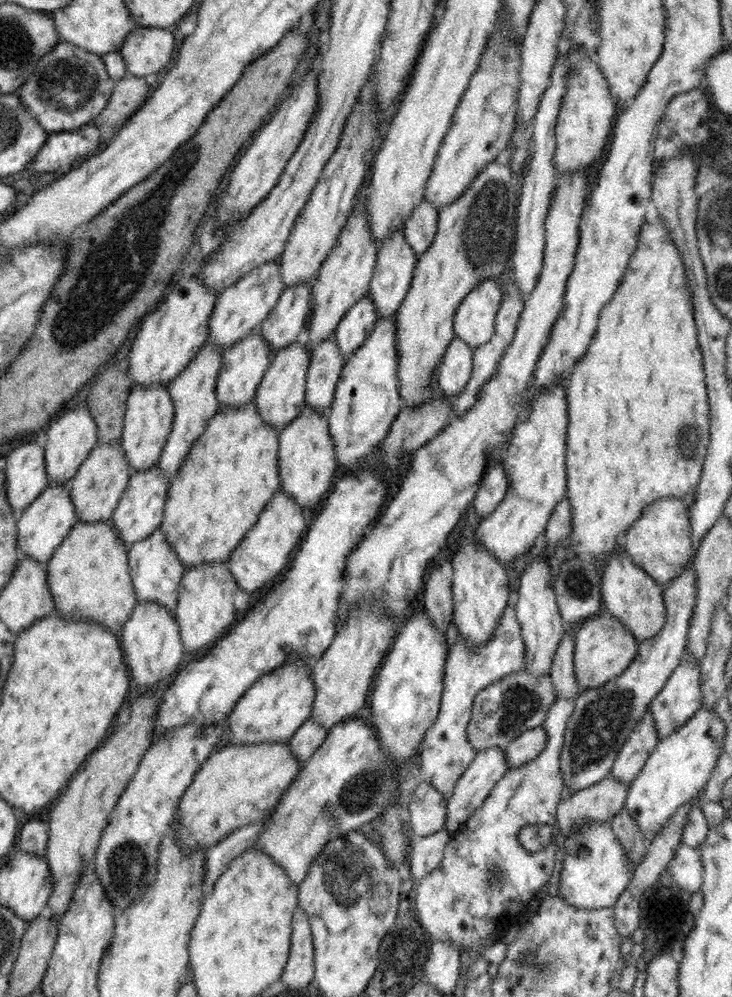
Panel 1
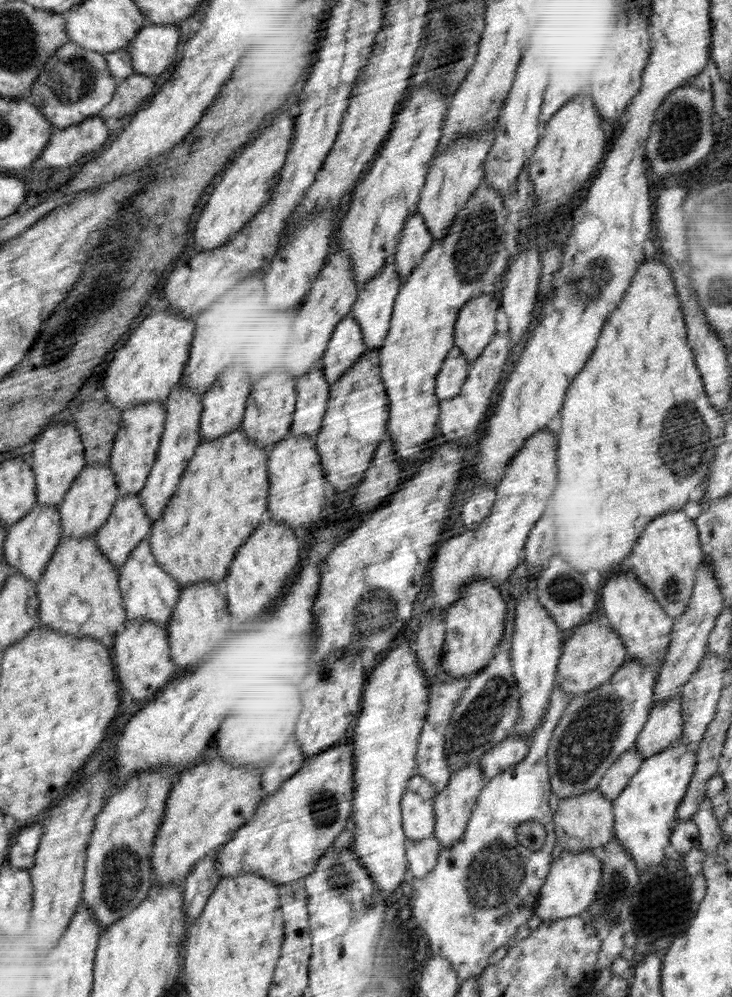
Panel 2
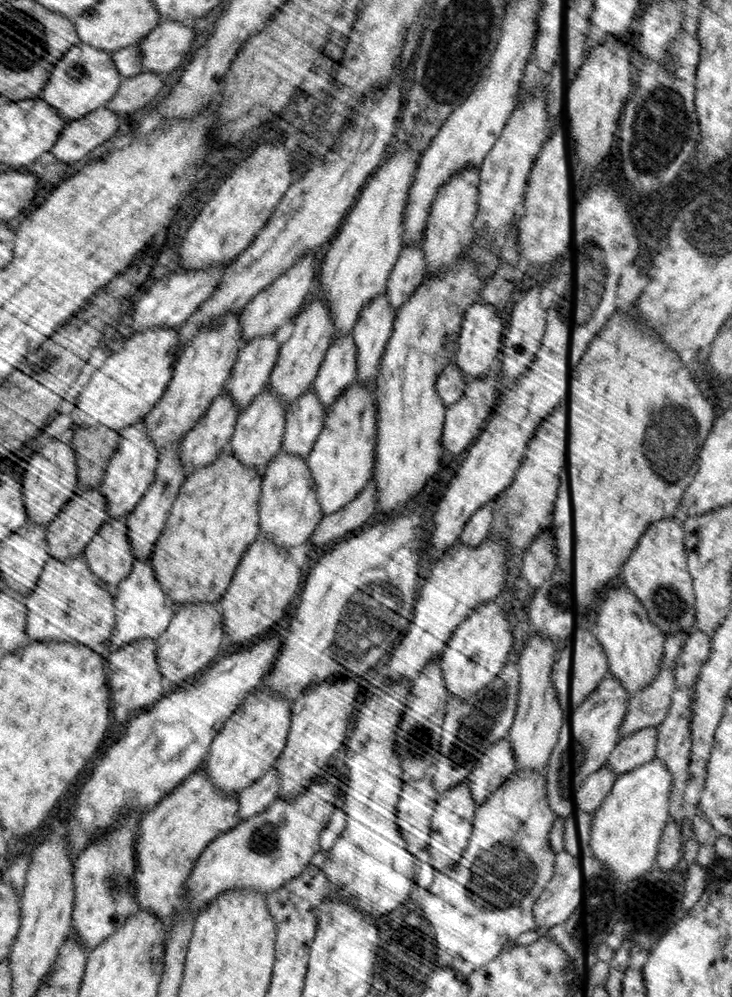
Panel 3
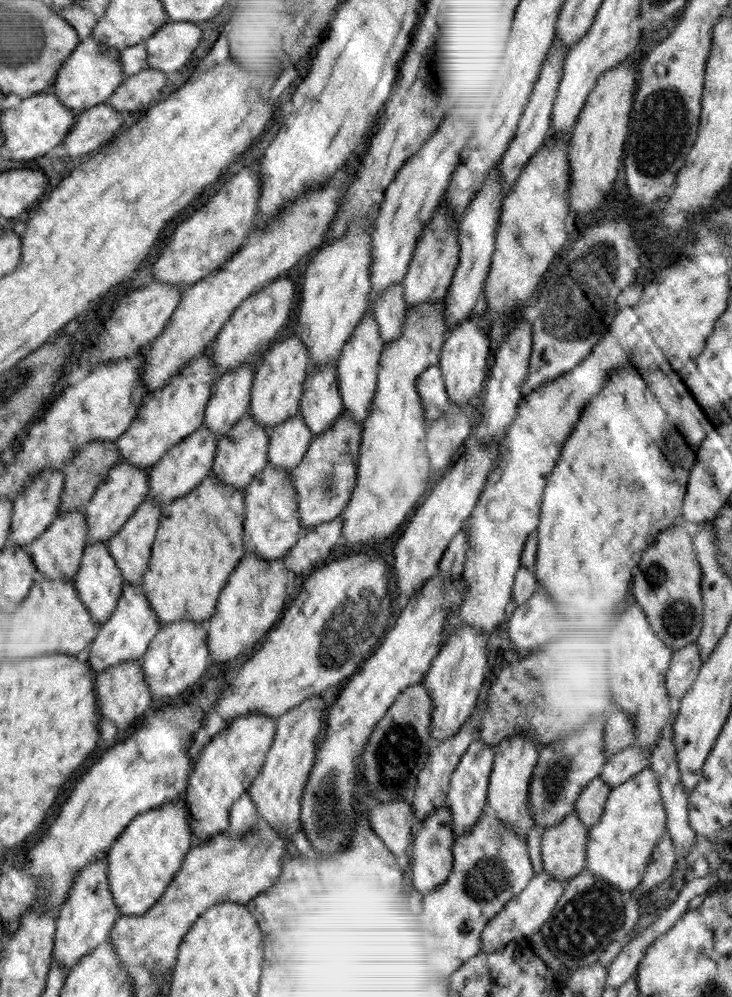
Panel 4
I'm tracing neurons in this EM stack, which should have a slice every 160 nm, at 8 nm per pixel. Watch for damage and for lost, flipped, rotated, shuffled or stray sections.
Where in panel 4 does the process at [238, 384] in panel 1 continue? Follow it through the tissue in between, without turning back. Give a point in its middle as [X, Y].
[181, 469]

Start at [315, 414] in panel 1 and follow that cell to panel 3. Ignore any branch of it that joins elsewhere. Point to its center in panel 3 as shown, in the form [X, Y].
[289, 508]

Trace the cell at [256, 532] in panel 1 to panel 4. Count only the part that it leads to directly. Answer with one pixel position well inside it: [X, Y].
[254, 597]

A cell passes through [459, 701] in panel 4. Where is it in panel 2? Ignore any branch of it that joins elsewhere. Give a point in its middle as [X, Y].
[475, 626]

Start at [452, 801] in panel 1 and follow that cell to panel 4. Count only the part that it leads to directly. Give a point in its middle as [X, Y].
[432, 860]

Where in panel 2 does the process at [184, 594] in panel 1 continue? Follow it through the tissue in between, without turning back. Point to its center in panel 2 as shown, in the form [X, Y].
[201, 621]

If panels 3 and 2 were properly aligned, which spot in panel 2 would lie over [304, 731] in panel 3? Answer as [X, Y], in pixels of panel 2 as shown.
[300, 731]

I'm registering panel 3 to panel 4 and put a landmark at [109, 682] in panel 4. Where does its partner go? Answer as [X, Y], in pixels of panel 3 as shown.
[112, 682]

